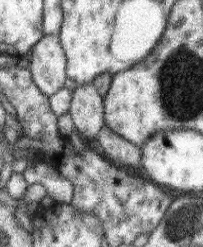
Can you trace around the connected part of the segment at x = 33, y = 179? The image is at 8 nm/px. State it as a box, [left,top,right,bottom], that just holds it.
[23,160,73,206]

